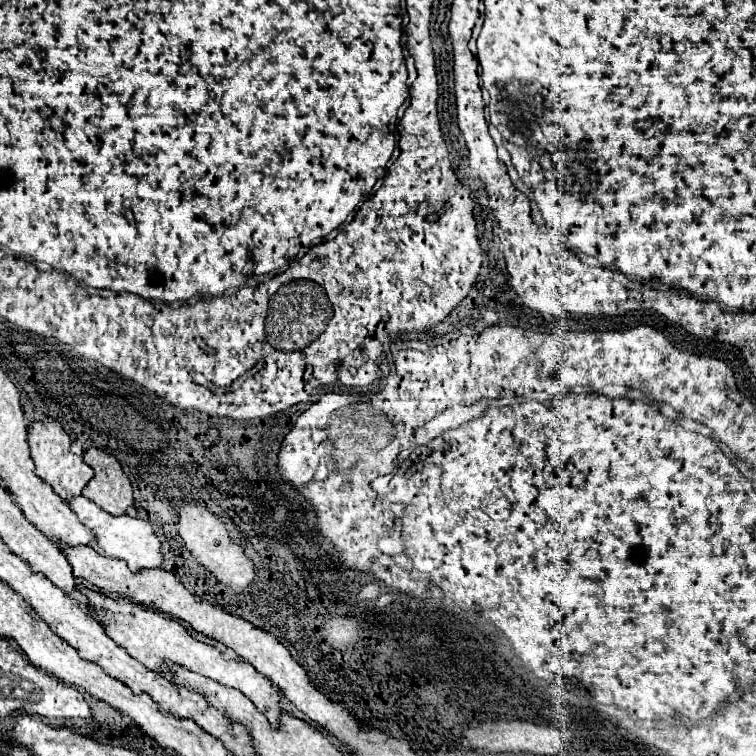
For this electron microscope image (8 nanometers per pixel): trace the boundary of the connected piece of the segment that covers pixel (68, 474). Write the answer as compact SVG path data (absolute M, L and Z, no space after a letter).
M43 416L43 418L39 418L39 420L35 420L35 422L29 424L29 428L27 428L27 440L29 440L29 446L31 446L31 456L33 456L35 466L37 466L37 476L41 476L47 484L51 484L53 490L65 502L71 496L81 494L81 490L85 488L85 484L93 478L93 468L87 466L81 456L77 456L77 454L73 454L69 450L71 438L65 432L63 424L59 420L55 420L55 418Z

